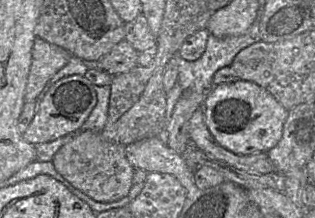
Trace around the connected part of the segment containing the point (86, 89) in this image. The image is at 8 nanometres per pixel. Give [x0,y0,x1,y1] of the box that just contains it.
[22,76,97,145]

